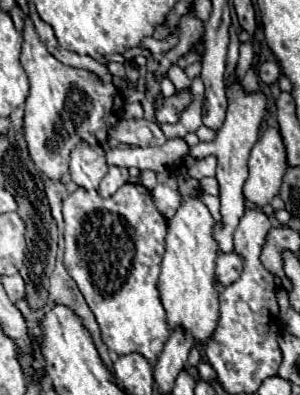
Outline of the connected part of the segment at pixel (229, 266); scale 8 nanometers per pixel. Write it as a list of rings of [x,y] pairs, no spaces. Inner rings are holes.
[[[237,251],[231,253],[219,253],[217,257],[217,279],[221,285],[231,285],[239,279],[243,271],[243,259],[237,255]]]

